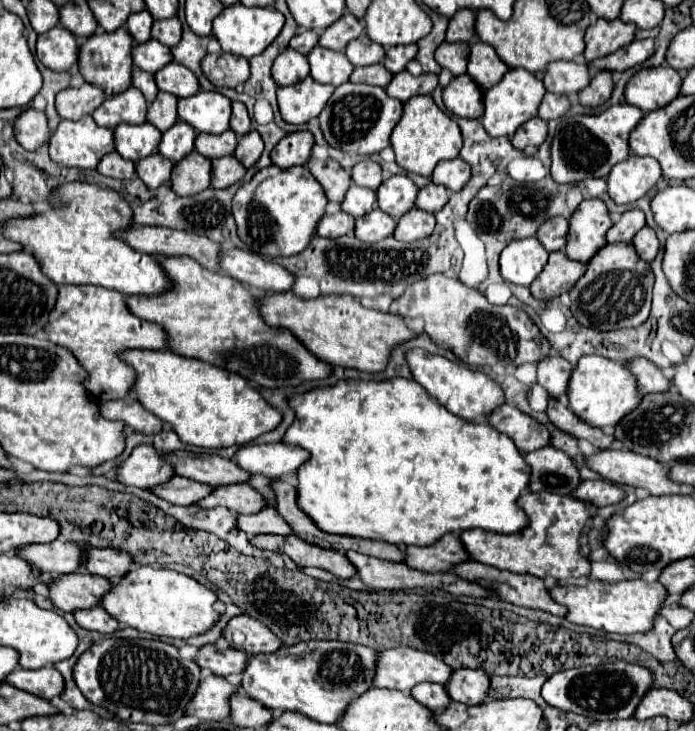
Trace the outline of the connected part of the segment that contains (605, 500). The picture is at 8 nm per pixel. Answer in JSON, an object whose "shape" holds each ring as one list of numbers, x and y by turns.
{"shape":[[580,481,576,491,572,493,576,499,588,501,590,505,604,507,610,503,618,503,624,497,624,491,618,485,612,485,608,481]]}

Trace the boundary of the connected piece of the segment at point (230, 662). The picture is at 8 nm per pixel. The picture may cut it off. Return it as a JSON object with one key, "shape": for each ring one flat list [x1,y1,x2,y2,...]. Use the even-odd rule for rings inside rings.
{"shape":[[204,645,198,649,196,663,200,669,206,669,214,675,230,675,230,673,242,673,246,665,246,653,236,651,232,647,228,649,218,649,214,645]]}

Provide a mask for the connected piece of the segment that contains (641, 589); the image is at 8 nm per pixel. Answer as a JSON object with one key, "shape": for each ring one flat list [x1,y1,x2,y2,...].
{"shape":[[588,579,586,585,554,585,548,593,552,599,566,607,566,619,576,625,586,625,610,633,644,633,652,627,652,619,666,599,666,589,656,583,642,579,624,579,618,583,604,583]]}

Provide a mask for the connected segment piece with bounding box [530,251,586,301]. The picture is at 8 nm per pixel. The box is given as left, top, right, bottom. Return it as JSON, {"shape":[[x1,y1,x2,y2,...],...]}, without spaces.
{"shape":[[564,251,550,253,548,265,542,269,540,277,530,285,530,291,536,299,552,301,562,293,568,293,572,285,584,275,586,265,580,261,572,261]]}

